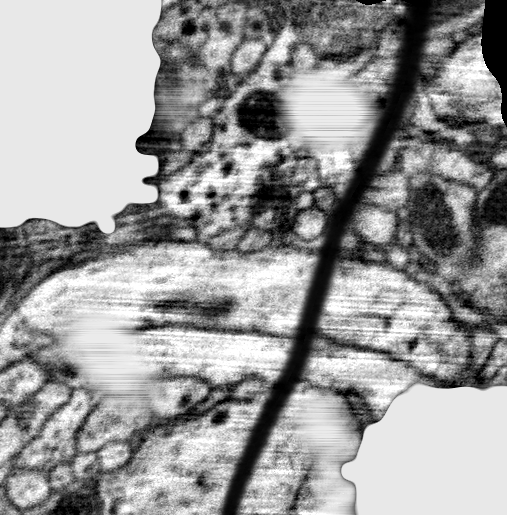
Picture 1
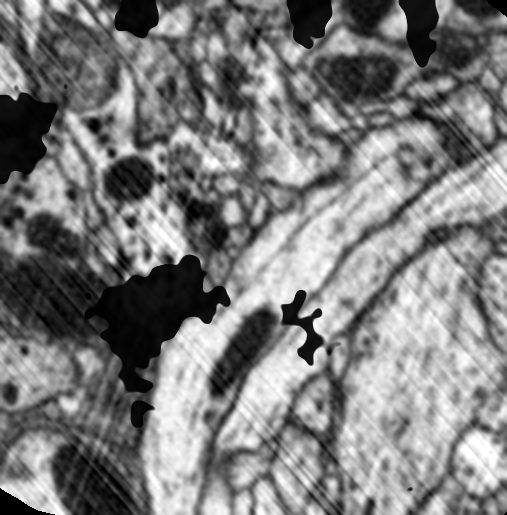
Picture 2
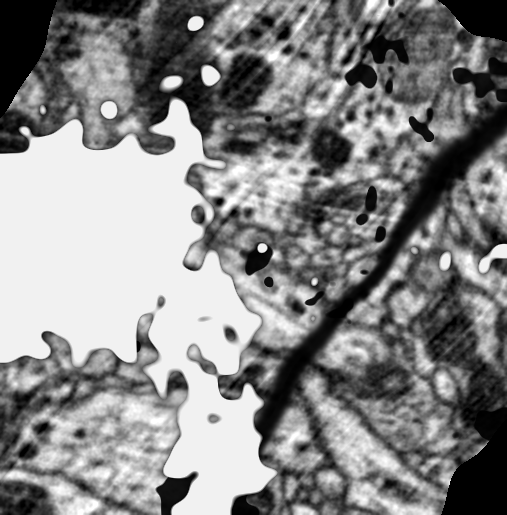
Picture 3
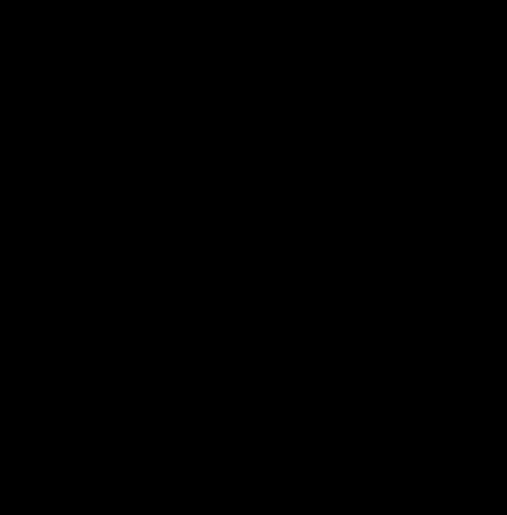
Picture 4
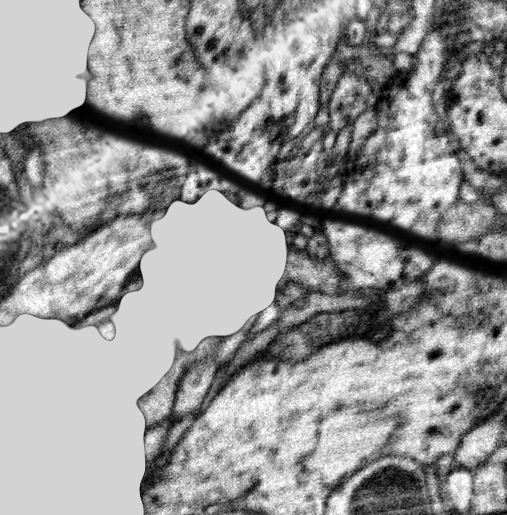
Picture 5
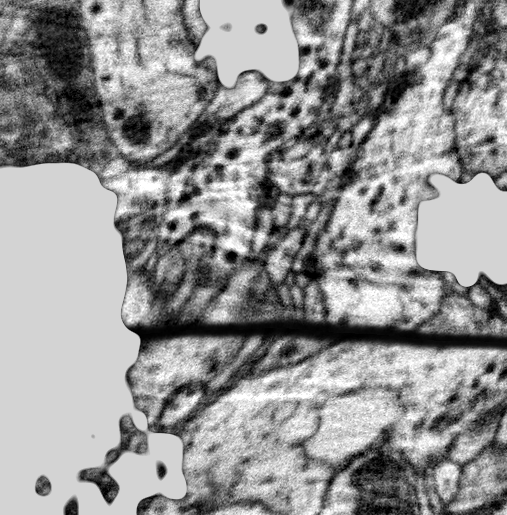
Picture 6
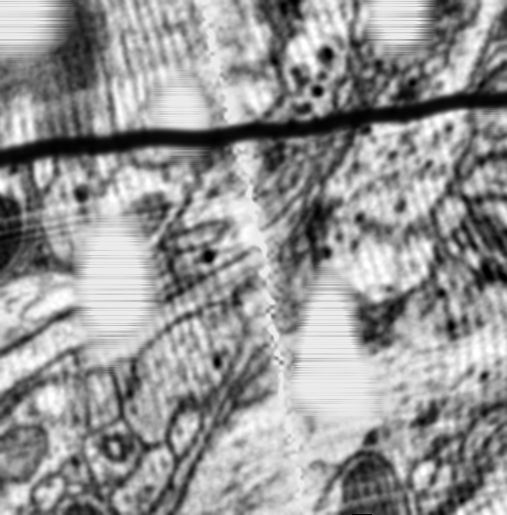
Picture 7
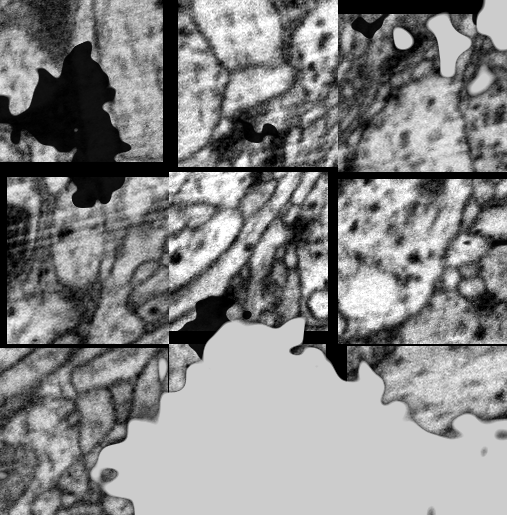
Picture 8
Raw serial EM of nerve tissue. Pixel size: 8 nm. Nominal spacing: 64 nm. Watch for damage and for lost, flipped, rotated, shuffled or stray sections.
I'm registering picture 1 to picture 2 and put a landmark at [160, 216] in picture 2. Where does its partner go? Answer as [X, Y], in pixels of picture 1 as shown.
[258, 165]

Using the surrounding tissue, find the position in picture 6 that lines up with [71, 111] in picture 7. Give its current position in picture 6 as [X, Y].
[56, 93]

